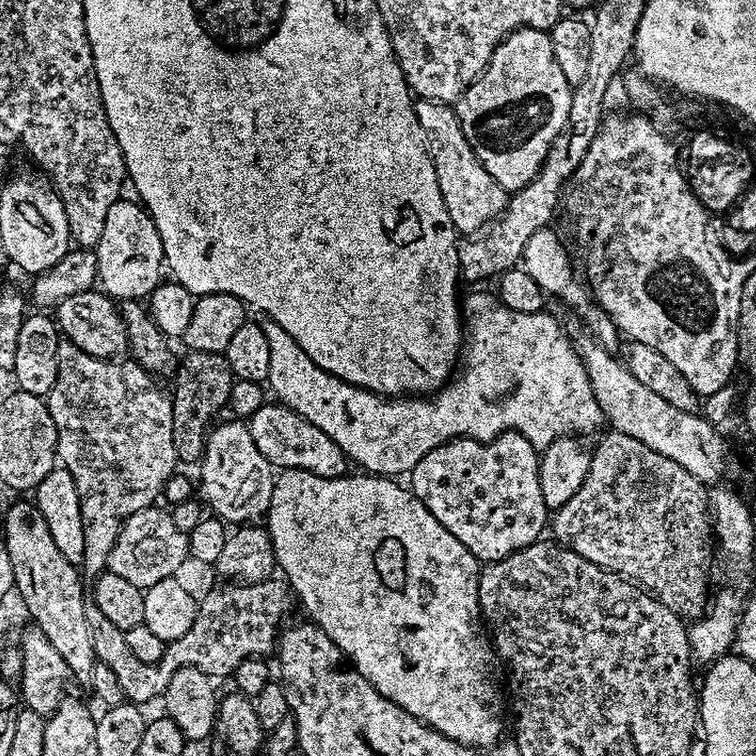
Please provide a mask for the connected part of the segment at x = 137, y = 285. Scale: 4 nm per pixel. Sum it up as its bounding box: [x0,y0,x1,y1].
[94,198,165,302]

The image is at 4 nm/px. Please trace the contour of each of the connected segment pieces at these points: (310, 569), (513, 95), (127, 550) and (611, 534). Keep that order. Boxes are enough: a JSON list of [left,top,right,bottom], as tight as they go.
[[266,468,506,750],[454,28,572,194],[107,505,188,589],[550,430,714,622]]

